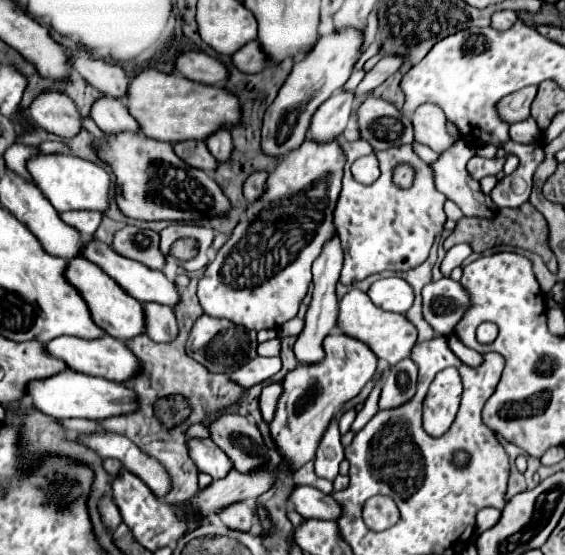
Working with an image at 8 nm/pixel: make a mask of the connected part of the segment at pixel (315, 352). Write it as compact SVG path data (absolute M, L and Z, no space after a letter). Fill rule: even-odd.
M333 235L333 239L329 239L323 245L323 251L321 251L319 259L313 263L313 285L315 285L313 299L311 299L309 311L305 315L305 329L303 329L303 333L299 335L299 339L297 339L295 347L293 347L295 357L301 363L317 363L325 355L323 353L323 347L321 347L321 341L337 325L337 305L339 305L339 301L337 301L337 295L335 295L335 283L339 279L341 267L343 267L343 249L341 249L339 237Z

